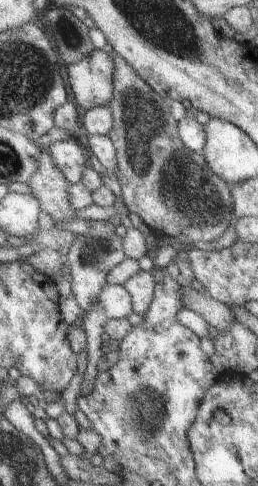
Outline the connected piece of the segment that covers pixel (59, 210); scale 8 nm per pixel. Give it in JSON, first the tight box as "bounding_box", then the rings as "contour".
{"bounding_box":[25,150,74,221],"contour":[[[39,150],[36,169],[25,183],[37,201],[39,211],[47,213],[55,221],[74,219],[74,211],[67,200],[70,184],[48,152]]]}

